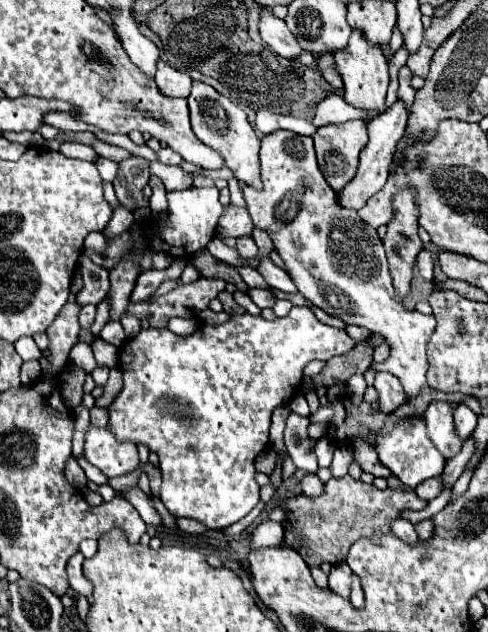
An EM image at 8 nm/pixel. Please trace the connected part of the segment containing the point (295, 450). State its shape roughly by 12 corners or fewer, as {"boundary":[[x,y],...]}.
{"boundary":[[290,413],[284,443],[296,467],[319,467],[308,437],[308,417]]}

